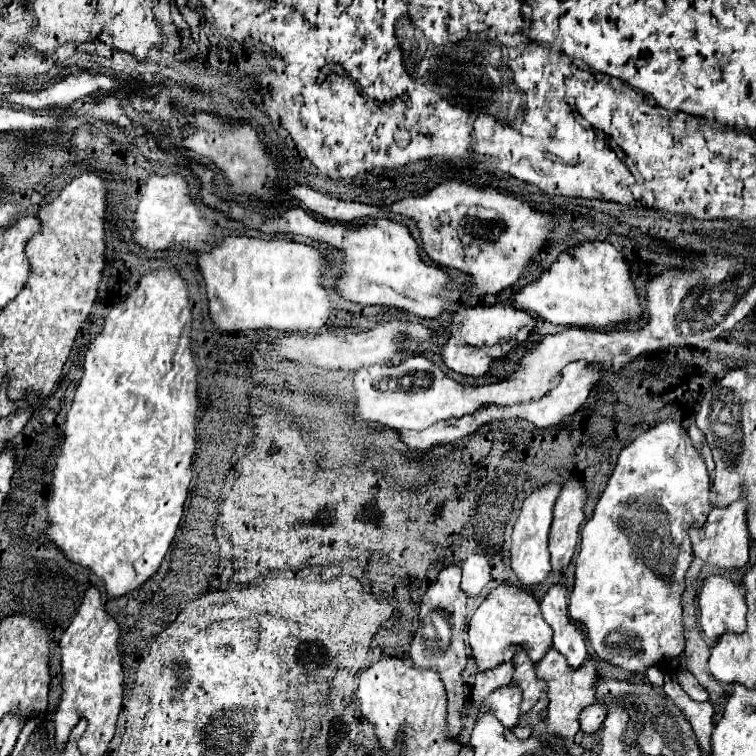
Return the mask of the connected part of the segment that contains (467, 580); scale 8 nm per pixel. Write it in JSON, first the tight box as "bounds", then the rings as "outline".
{"bounds":[462,551,490,597],"outline":[[[484,551],[470,553],[462,565],[462,591],[468,597],[476,597],[490,581],[490,561]]]}

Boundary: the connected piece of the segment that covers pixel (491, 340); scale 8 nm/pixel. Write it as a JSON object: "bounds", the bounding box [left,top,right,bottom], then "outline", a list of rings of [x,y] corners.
{"bounds":[442,303,534,377],"outline":[[[508,303],[496,305],[478,305],[468,309],[458,309],[452,315],[452,329],[446,347],[442,349],[444,363],[462,375],[480,377],[488,373],[490,361],[496,357],[504,357],[516,343],[522,343],[530,331],[534,331],[534,319],[520,309],[514,309]]]}

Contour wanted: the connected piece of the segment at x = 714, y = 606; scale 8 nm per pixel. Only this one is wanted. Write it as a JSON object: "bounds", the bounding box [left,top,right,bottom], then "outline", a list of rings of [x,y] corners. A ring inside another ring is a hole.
{"bounds":[698,575,746,641],"outline":[[[708,575],[698,593],[700,625],[706,639],[714,641],[724,631],[742,633],[746,629],[746,601],[740,583],[724,575]]]}

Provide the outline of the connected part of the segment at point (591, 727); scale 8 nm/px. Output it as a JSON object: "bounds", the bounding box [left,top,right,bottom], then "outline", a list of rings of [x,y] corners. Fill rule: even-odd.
{"bounds":[580,701,608,733],"outline":[[[596,701],[596,703],[588,705],[586,709],[582,709],[582,713],[580,713],[580,729],[584,733],[598,731],[602,721],[606,719],[606,711],[608,711],[608,707],[604,703],[600,703],[600,701]]]}

